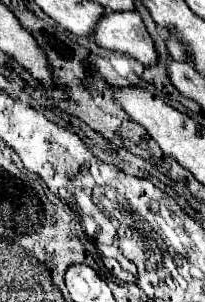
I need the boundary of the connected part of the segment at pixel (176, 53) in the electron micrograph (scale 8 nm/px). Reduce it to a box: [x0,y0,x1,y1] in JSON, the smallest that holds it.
[167,34,189,60]

